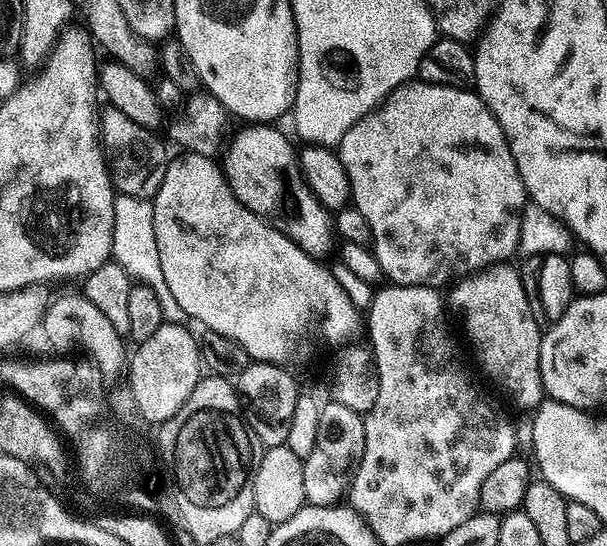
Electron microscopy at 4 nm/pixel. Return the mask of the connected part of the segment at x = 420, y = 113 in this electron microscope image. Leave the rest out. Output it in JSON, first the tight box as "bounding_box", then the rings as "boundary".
{"bounding_box":[337,78,529,289],"boundary":[[[418,78],[409,80],[400,88],[394,88],[379,107],[373,109],[369,114],[365,114],[353,125],[345,134],[345,138],[341,138],[341,142],[337,145],[337,155],[341,166],[345,166],[345,174],[349,174],[351,204],[357,210],[361,210],[365,222],[369,222],[373,253],[380,264],[382,275],[390,283],[442,289],[443,284],[450,285],[483,268],[510,261],[510,256],[519,252],[521,218],[524,208],[529,203],[527,191],[521,182],[517,162],[513,162],[509,142],[505,138],[497,118],[489,110],[489,106],[485,106],[485,102],[479,97],[478,92],[467,88],[454,88],[448,84],[430,84]]]}

